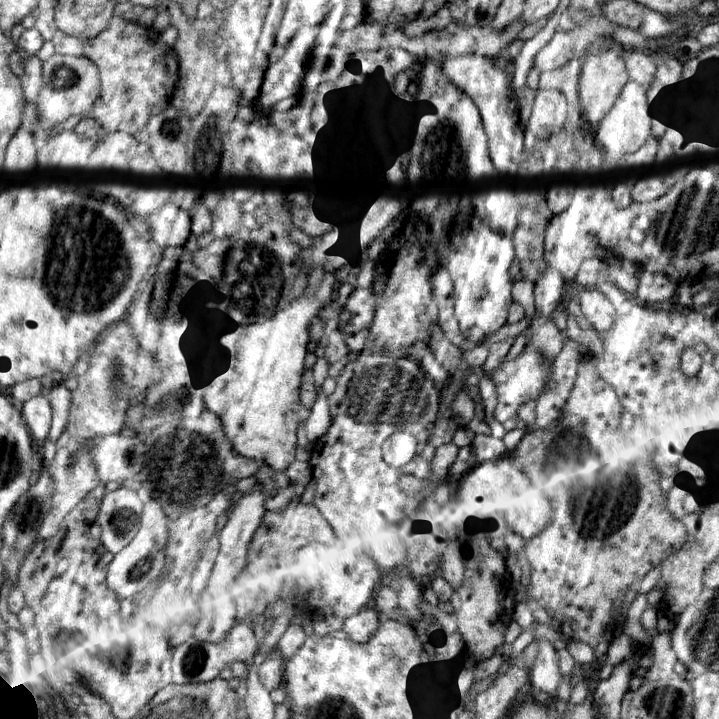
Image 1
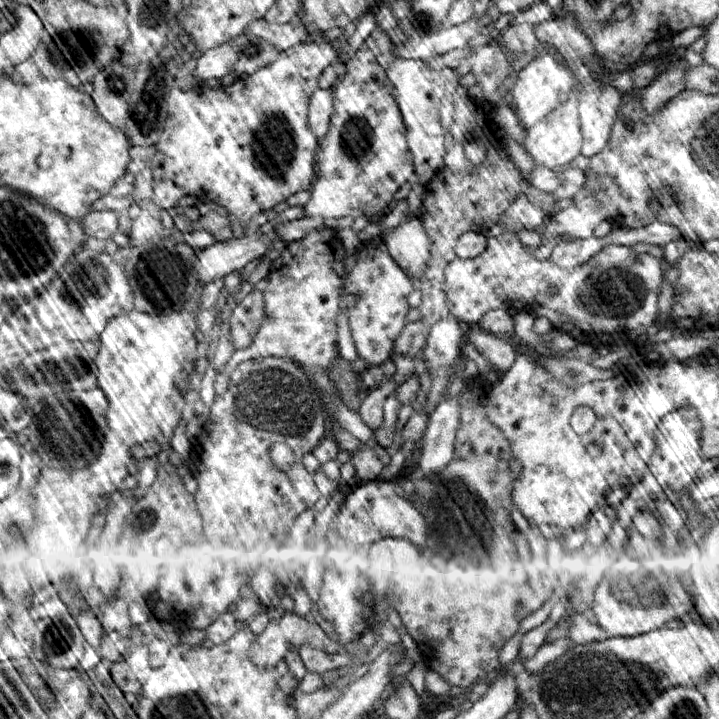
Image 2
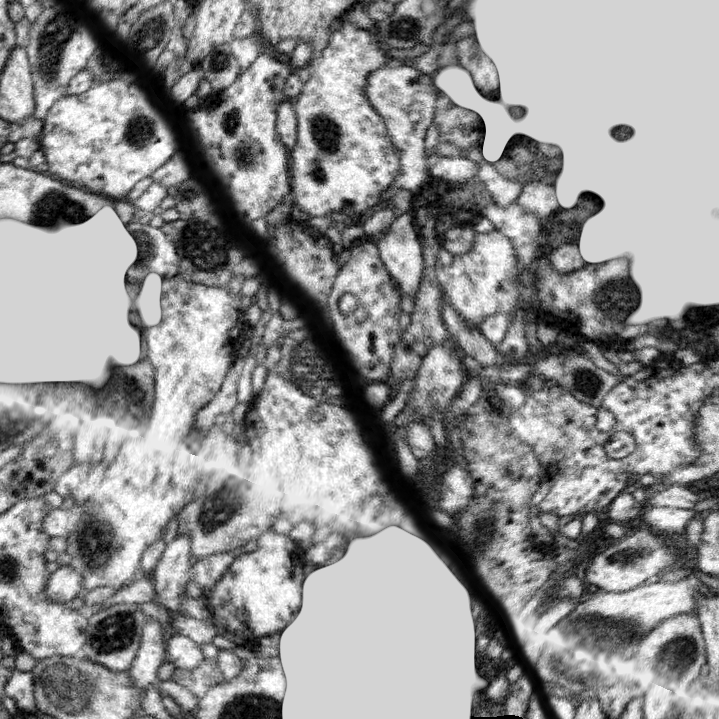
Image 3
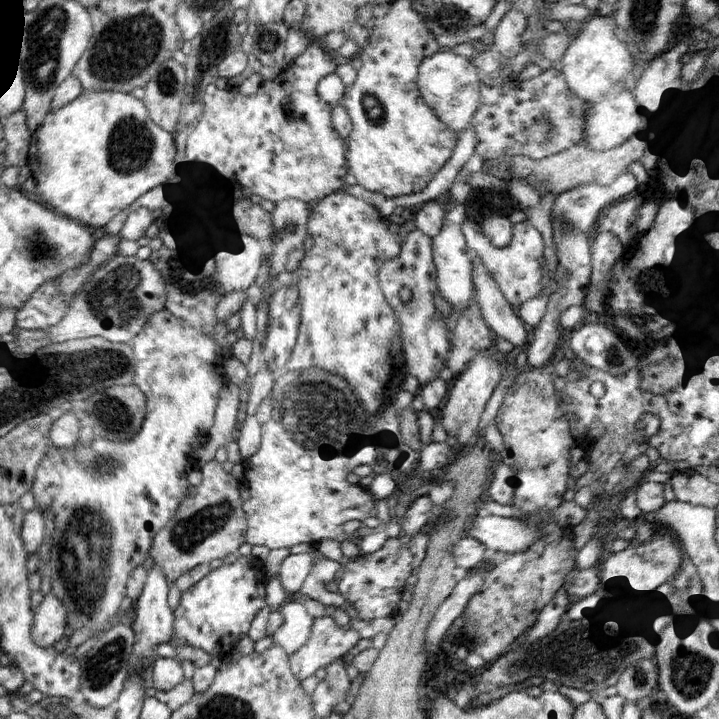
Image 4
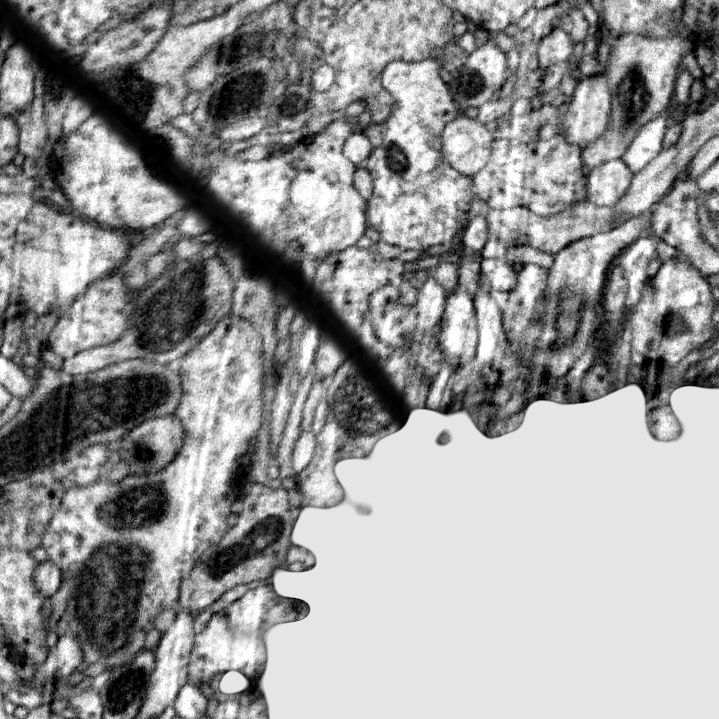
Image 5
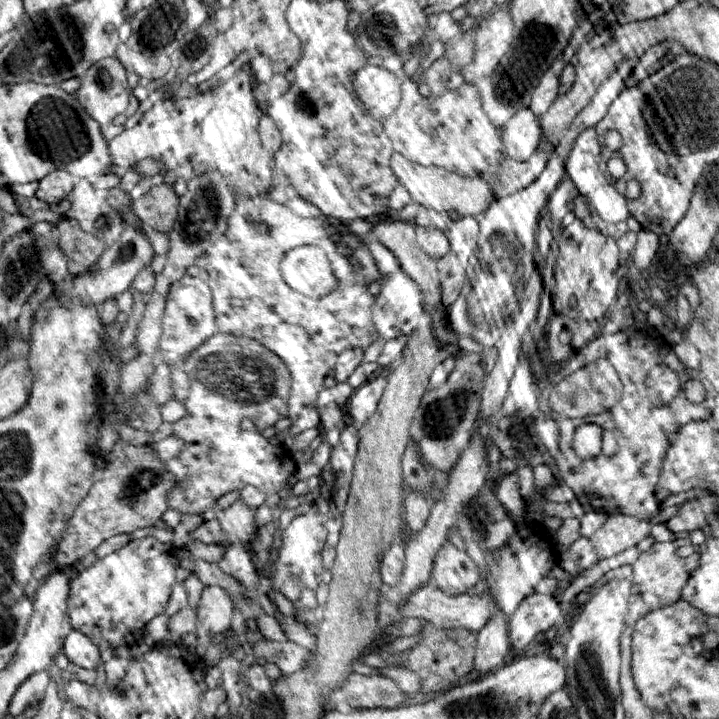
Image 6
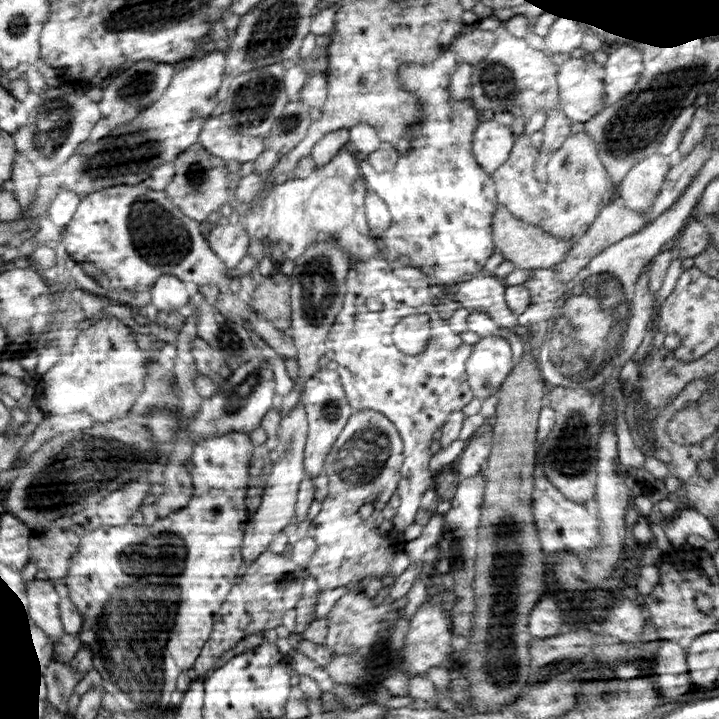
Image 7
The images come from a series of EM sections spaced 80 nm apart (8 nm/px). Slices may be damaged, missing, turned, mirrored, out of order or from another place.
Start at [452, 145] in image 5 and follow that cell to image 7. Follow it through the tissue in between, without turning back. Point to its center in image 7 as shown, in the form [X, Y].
[492, 144]

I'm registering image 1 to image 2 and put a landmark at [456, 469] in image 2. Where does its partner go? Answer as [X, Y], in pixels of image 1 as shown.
[574, 434]

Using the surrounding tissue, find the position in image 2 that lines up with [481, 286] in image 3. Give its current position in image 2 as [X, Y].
[486, 286]

